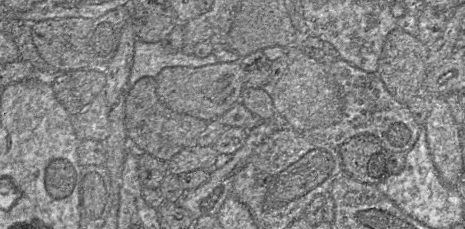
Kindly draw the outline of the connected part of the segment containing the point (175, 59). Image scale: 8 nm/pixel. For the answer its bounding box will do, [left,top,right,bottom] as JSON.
[128,39,218,89]

